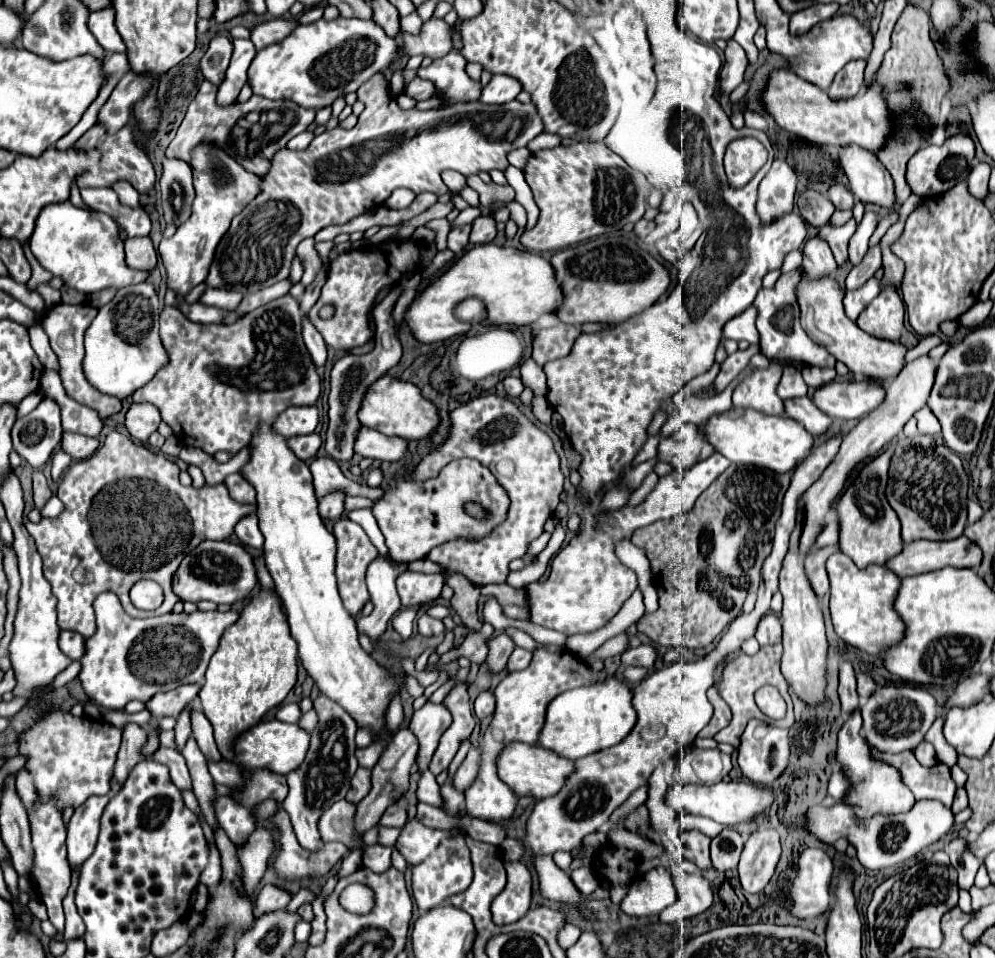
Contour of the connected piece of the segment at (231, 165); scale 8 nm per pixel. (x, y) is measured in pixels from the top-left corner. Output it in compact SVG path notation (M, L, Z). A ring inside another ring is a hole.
M197 144L191 152L191 168L195 186L193 212L171 238L163 238L159 244L159 254L169 276L167 286L183 296L193 286L205 280L217 244L221 242L221 236L225 236L225 232L229 230L233 216L237 216L237 212L241 212L257 196L257 192L261 192L261 176L245 172L245 168L241 168L241 164L233 156L229 156L229 152L223 152L223 148L217 144Z

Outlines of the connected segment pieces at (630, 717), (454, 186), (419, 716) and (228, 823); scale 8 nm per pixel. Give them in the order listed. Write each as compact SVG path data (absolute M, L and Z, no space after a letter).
M605 676L599 682L559 694L547 706L547 720L539 744L543 748L555 750L559 756L579 760L587 754L619 744L633 730L635 722L637 712L633 708L631 688L625 680L619 680L617 676Z
M443 172L441 178L443 178L445 186L447 186L453 194L457 194L457 192L465 186L465 176L463 176L463 174L457 174L457 172Z
M425 702L425 706L421 710L415 710L409 728L419 740L419 752L417 752L419 774L429 770L429 764L437 750L439 738L449 728L449 724L451 724L451 714L443 704Z
M215 796L213 808L215 808L215 816L217 816L219 826L227 832L231 842L241 844L255 830L255 822L249 816L247 808L239 806L229 796Z

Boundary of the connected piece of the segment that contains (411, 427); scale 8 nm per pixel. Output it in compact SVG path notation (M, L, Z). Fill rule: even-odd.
M383 376L365 394L359 410L359 420L363 426L379 430L387 436L399 436L403 440L423 440L439 428L439 410L433 402L421 396L415 384Z

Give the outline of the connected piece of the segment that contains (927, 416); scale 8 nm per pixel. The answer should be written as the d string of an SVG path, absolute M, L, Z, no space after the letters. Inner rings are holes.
M927 406L921 408L915 414L915 418L917 418L917 426L919 426L919 432L921 434L929 434L933 438L939 438L941 436L941 424L939 424L939 420L933 416L933 412Z

